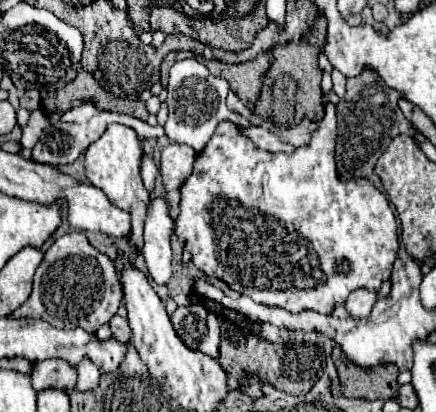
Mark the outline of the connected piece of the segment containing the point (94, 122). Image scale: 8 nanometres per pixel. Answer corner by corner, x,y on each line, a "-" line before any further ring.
80,104
68,112
64,112
62,120
58,124
50,124
44,134
40,136
40,142
34,146
32,150
32,160
34,162
40,162
40,164
50,164
50,166
62,166
62,164
72,164
92,142
96,142
108,124
112,122
118,122
118,124
124,124
124,126
130,126
134,128
140,136
144,138
162,138
165,135
164,128
162,126
148,126
146,122
138,120
138,118
132,118
132,116
126,116
126,114
118,114
118,112
104,112
104,110
98,110
94,108
94,104

